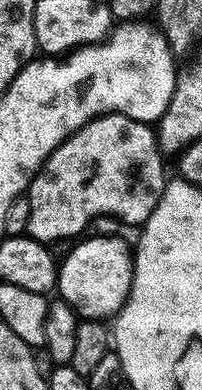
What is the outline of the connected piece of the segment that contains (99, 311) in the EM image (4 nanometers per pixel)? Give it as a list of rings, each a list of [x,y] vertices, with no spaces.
[[[89,235],[74,245],[77,246],[66,255],[65,261],[63,257],[57,271],[56,292],[60,300],[67,302],[77,312],[78,318],[87,321],[116,317],[133,282],[135,253],[130,242],[128,245],[121,235]]]

